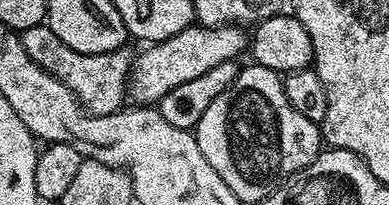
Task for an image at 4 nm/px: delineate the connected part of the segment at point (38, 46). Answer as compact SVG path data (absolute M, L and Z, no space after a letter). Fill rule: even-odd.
M47 23L32 26L32 30L24 30L21 34L24 50L44 70L57 76L78 95L78 102L91 116L103 116L119 111L128 96L130 70L132 67L132 52L129 47L117 48L114 52L104 54L80 54L72 50L72 46L64 46L56 34L52 34Z

